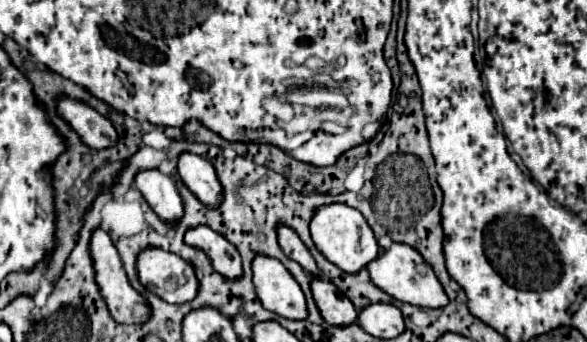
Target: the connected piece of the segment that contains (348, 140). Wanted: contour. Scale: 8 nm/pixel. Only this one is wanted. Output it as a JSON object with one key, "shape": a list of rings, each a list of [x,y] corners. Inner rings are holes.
{"shape":[[[358,125],[358,129],[352,129],[354,133],[342,133],[342,135],[332,135],[319,130],[300,149],[288,151],[288,153],[292,157],[296,157],[298,161],[304,161],[304,163],[310,163],[316,167],[334,165],[342,153],[364,143],[364,139],[360,135],[360,127],[362,125]]]}

